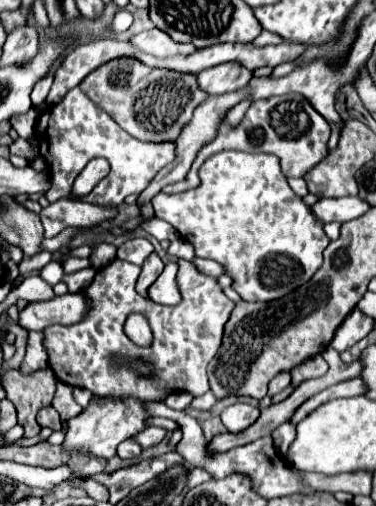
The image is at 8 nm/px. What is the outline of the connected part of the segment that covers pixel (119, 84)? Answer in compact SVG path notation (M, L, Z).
M115 59L105 63L105 67L99 67L91 75L87 75L87 79L83 79L79 87L121 129L125 129L139 141L151 143L175 141L185 123L191 121L195 107L207 97L207 93L197 87L195 75L151 69L135 59Z

